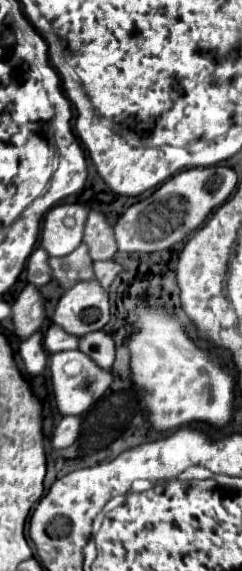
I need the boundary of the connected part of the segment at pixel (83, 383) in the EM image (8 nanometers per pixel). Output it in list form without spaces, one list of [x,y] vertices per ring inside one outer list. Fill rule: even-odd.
[[[64,351],[50,355],[50,381],[52,381],[52,393],[54,393],[54,403],[60,415],[82,415],[88,411],[110,387],[112,383],[112,373],[110,371],[100,371],[88,355],[82,351]]]

